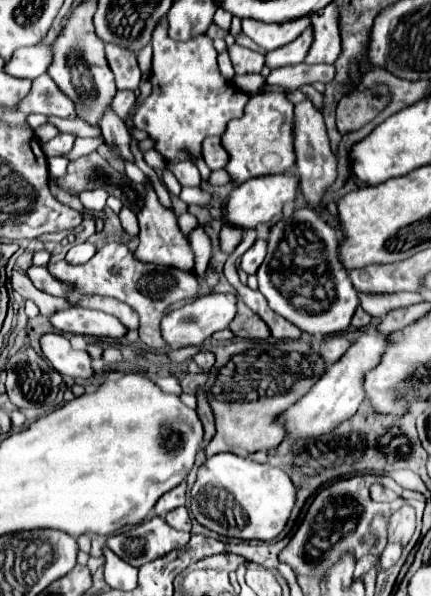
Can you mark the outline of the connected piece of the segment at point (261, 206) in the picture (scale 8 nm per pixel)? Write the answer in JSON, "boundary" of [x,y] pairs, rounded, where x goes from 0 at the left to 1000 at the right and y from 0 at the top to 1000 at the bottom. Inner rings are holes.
{"boundary":[[[643,290],[643,294],[606,294],[606,297],[587,297],[568,307],[559,307],[555,314],[545,314],[527,337],[522,337],[522,371],[536,378],[555,378],[555,381],[596,381],[601,374],[624,374],[638,371],[652,354],[657,344],[671,337],[684,337],[694,317],[694,297],[680,290]]]}

